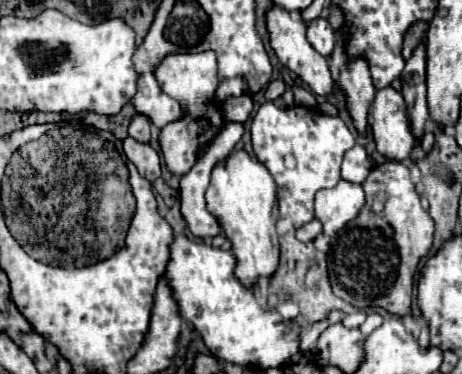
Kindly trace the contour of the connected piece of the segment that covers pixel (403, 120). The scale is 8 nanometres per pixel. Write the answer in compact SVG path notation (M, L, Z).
M383 88L375 94L371 112L371 132L377 152L389 160L403 162L409 158L415 138L407 120L407 106L403 104L403 94Z

